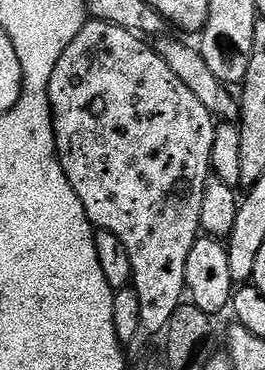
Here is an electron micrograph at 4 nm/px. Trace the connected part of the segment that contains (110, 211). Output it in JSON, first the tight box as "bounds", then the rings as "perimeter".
{"bounds":[49,18,218,347],"perimeter":[[[90,18],[79,29],[79,37],[67,45],[63,57],[59,57],[59,65],[55,65],[55,73],[51,73],[51,85],[49,86],[49,104],[53,110],[53,132],[57,142],[57,160],[61,163],[63,173],[67,173],[67,181],[71,181],[71,189],[83,201],[83,209],[87,209],[87,217],[93,222],[94,228],[115,233],[119,241],[123,241],[123,249],[127,249],[127,257],[131,257],[131,269],[133,270],[133,290],[139,293],[139,333],[136,346],[145,347],[153,338],[164,336],[165,328],[169,326],[175,309],[179,309],[186,298],[185,274],[187,273],[187,257],[191,253],[191,245],[202,234],[199,213],[203,210],[203,193],[207,181],[211,177],[211,149],[215,145],[215,133],[218,124],[214,115],[209,112],[207,105],[183,85],[183,81],[171,71],[167,61],[157,54],[152,46],[149,47],[142,36],[134,31],[119,29],[119,25],[111,25],[102,19]]]}

